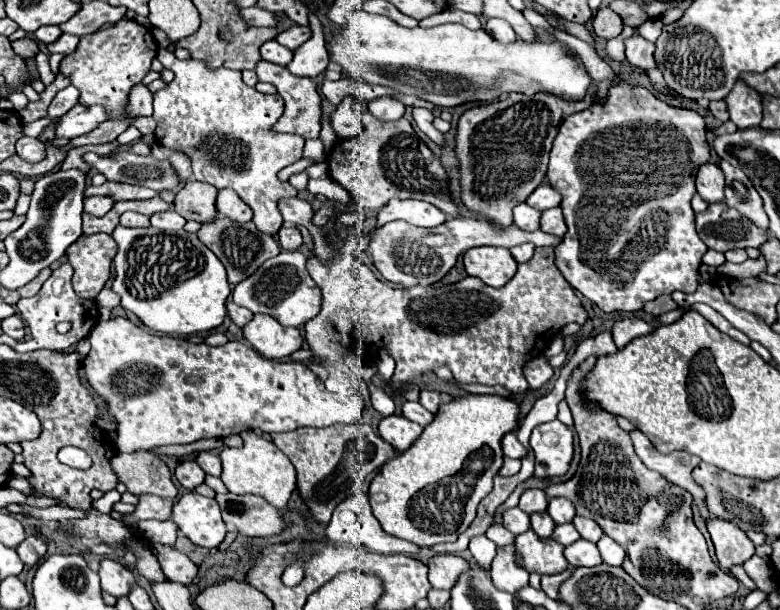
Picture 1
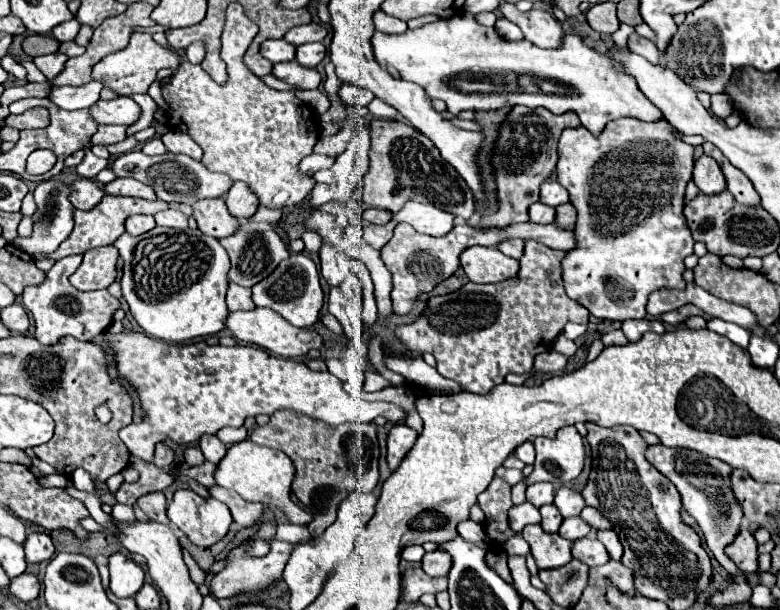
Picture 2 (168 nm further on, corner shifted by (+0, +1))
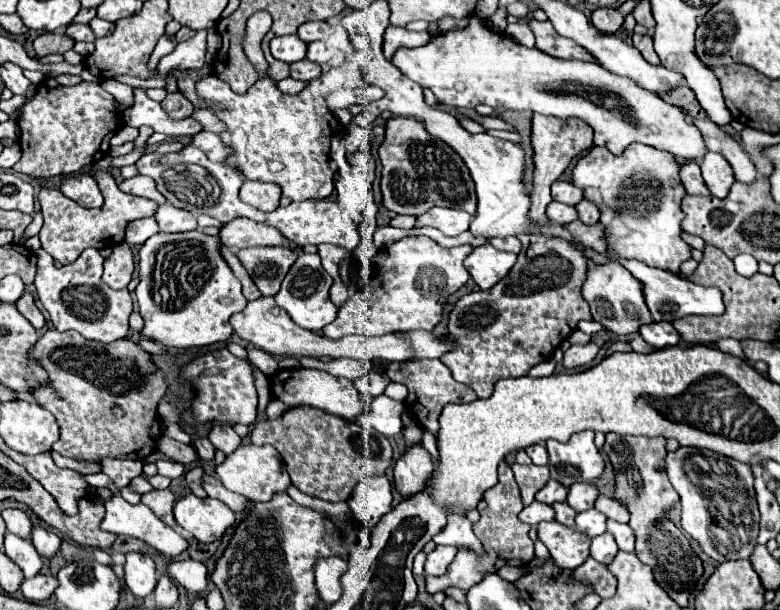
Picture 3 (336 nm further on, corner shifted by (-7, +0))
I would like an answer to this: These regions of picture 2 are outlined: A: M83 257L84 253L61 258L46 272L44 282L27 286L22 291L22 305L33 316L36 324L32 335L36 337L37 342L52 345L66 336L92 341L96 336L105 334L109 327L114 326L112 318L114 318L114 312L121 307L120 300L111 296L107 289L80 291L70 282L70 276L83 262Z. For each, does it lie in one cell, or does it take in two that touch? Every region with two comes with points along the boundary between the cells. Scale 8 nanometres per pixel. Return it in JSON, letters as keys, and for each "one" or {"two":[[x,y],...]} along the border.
{"A":"one"}

